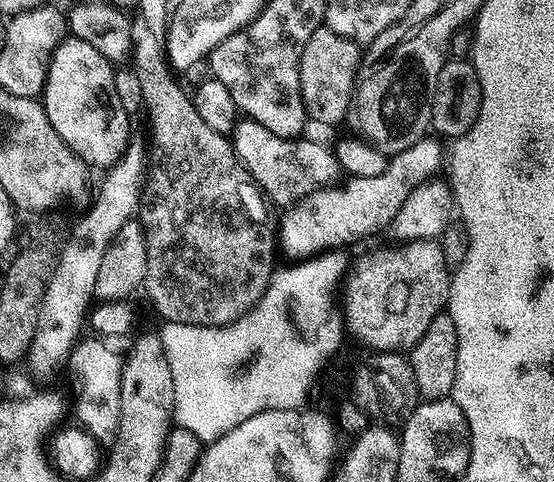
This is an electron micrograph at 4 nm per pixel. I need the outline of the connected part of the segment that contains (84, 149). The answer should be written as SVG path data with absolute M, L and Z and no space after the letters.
M75 38L64 39L54 50L52 63L48 65L48 80L44 83L42 103L44 112L50 118L50 126L54 126L54 130L58 130L58 138L62 138L62 142L66 142L66 146L70 146L70 150L74 150L74 154L78 154L93 169L108 170L119 162L130 141L130 114L122 102L118 102L118 94L114 90L115 77L113 65L108 63L105 56L98 54L90 42Z

